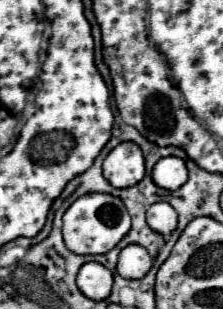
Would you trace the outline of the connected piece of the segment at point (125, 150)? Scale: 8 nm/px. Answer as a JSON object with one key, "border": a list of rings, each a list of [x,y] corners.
{"border":[[[133,141],[119,143],[103,161],[103,175],[115,187],[131,187],[145,175],[143,151]]]}

